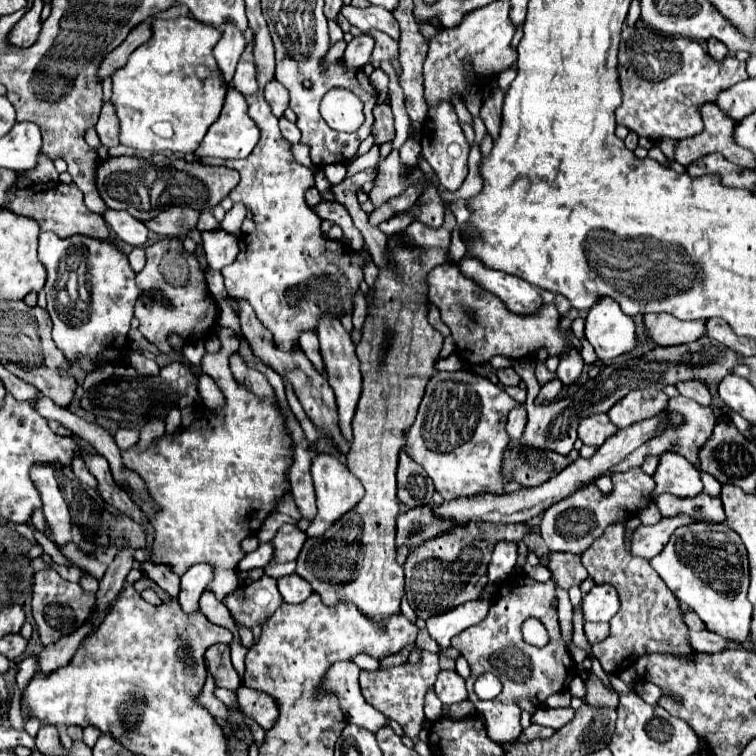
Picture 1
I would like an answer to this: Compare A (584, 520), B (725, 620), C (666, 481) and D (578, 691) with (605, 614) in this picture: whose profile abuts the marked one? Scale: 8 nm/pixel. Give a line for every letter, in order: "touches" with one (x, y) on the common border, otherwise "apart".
A: apart
B: apart
C: apart
D: apart

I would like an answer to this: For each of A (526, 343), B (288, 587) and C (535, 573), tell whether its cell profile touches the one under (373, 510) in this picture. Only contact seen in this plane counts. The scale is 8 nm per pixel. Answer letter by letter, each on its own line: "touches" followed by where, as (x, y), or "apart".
A: touches (427, 280)
B: touches (305, 581)
C: apart

